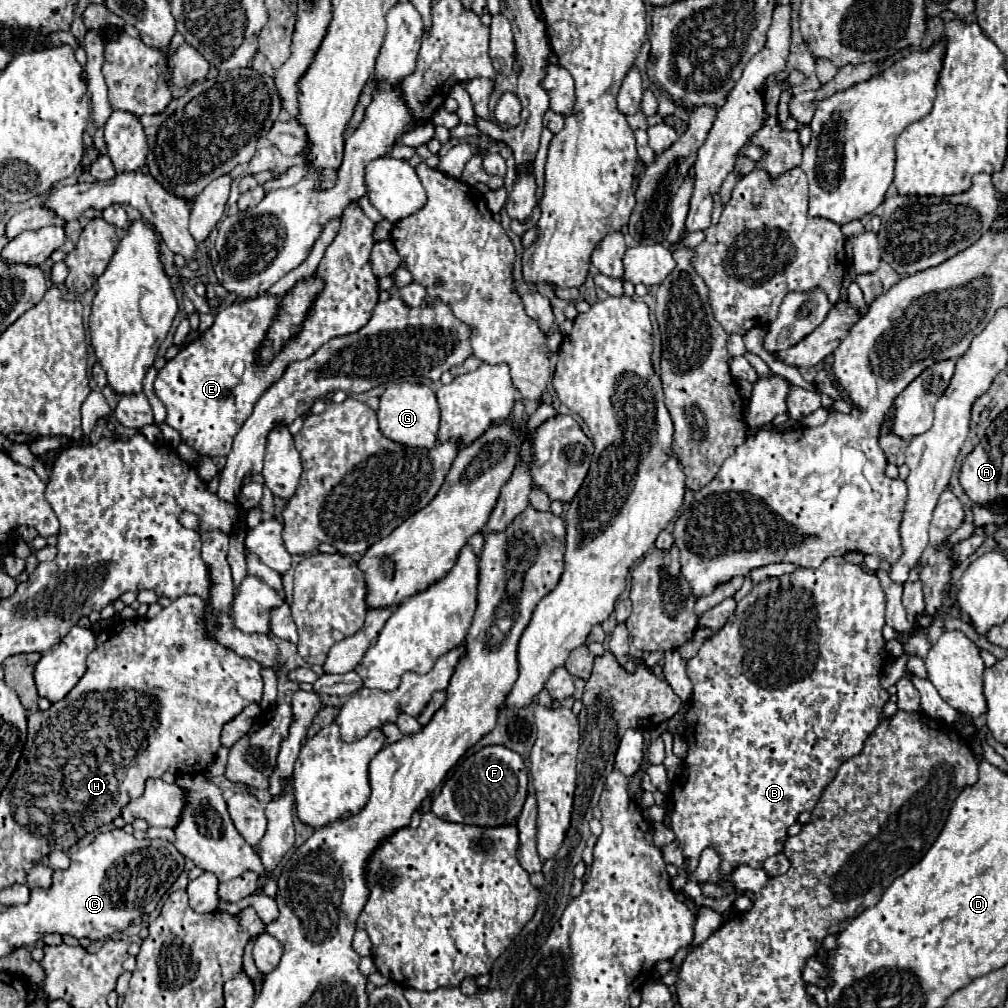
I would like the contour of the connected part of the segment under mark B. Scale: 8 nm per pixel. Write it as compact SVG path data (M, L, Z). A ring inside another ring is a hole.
M827 558L819 568L797 568L791 574L779 578L779 598L769 608L769 594L761 596L759 604L751 608L751 594L737 602L735 614L727 620L727 624L711 638L703 642L697 656L687 660L687 676L693 684L693 696L689 700L689 710L685 714L685 740L687 740L687 756L681 778L671 788L673 812L671 812L671 830L683 850L683 866L685 872L695 872L699 864L699 856L705 848L713 848L719 858L721 874L733 872L733 868L745 864L751 868L761 868L763 862L783 852L783 844L787 836L787 828L797 822L797 816L805 810L811 810L825 786L837 774L837 768L851 756L859 754L867 736L877 728L883 720L883 706L889 700L887 690L879 684L879 674L883 670L887 652L881 630L885 626L885 594L881 590L879 578L873 572L863 570L861 566L845 562L845 558Z

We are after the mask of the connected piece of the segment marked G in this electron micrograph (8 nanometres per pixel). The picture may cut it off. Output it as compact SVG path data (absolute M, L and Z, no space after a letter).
M389 384L381 396L381 406L377 410L381 432L403 446L413 448L435 448L437 446L437 430L439 430L439 406L435 392L425 384Z

